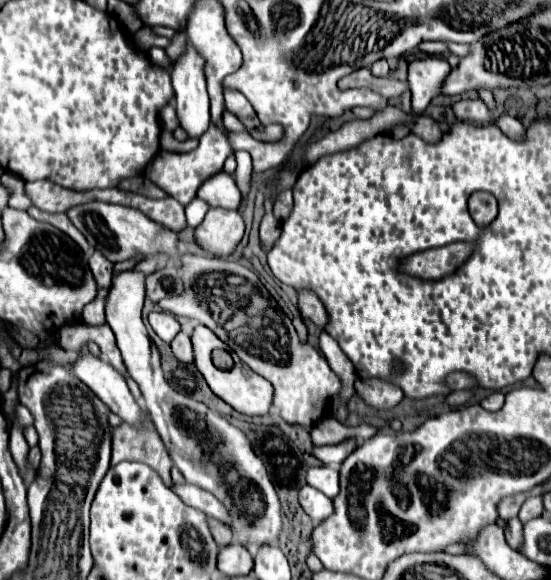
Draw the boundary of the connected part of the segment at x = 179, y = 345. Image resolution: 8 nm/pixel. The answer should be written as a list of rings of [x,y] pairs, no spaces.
[[[184,330],[180,334],[176,334],[176,338],[172,340],[172,352],[178,356],[178,360],[182,360],[184,364],[192,364],[194,360],[194,352],[192,352],[192,340],[190,334],[186,334]]]

